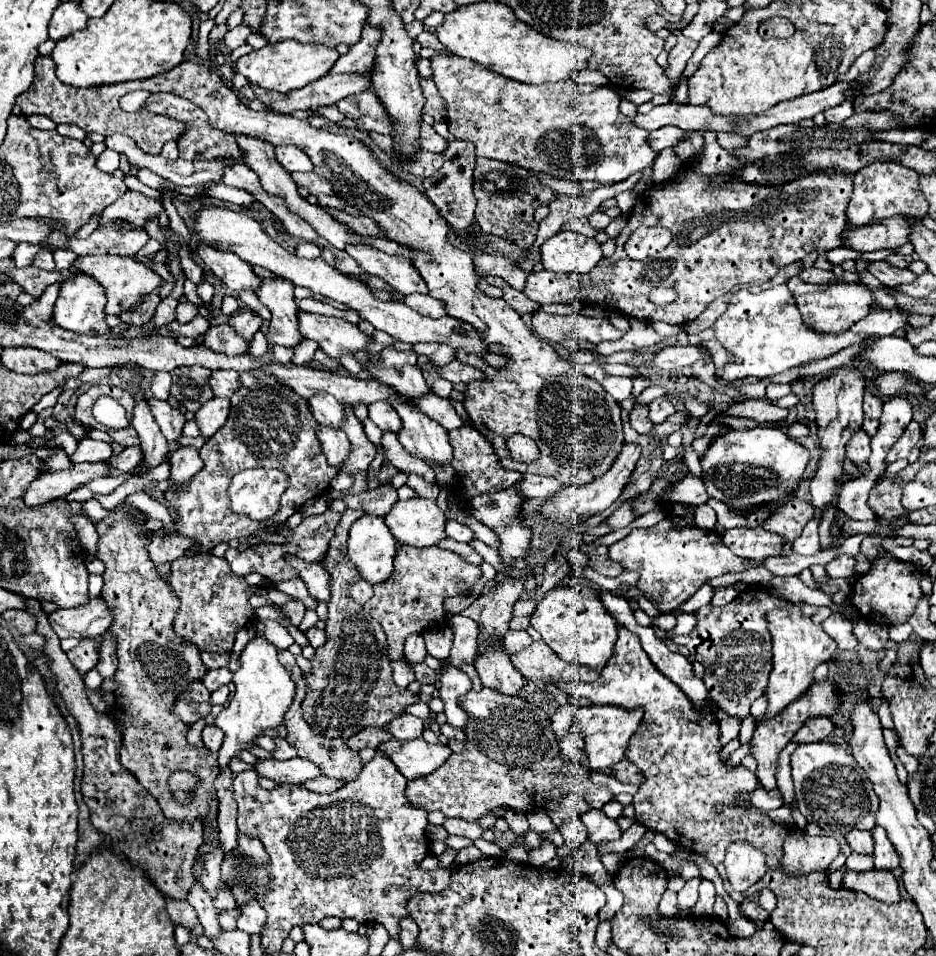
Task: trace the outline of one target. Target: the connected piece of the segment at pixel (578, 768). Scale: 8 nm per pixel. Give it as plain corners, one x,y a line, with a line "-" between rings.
481,688
479,692
469,690
459,698
459,706
467,712
465,726
465,748
461,754
453,754
441,768
435,772
407,782
407,798
411,798
413,806
431,810
441,810
445,818
461,818
467,822
475,822
487,812
495,808
509,808
515,812
539,812
553,798
561,798
567,794
579,794
591,808
603,808
607,802
615,800
615,796
605,788
597,786
589,778
589,770
581,762
565,764
559,752
559,740
551,730
551,718
545,710
525,702
519,696
505,696
491,688

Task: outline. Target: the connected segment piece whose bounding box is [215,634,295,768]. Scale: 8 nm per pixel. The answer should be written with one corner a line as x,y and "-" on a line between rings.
257,634
247,648
239,656
241,668
233,674
233,682
237,686
227,710
215,718
215,724
225,732
225,742
217,754
219,766
229,768
231,758
237,756
239,750
249,750
255,746
257,738
265,734
265,730
277,730
283,726
283,714
289,710
295,696
295,682
291,674
277,660
277,648
263,636

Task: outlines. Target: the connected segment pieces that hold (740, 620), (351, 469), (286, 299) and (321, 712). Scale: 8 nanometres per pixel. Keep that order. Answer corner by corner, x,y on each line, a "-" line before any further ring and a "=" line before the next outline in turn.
749,586
737,600
723,608
713,608
711,604
703,606
697,616
697,626
687,636
671,636
675,646
685,646
695,660
705,666
703,682
709,690
709,696
719,704
727,716
743,720
749,716
753,700
757,700
769,682
771,672
771,636
767,630
765,612
773,608
787,608
789,602
775,598
765,588
=
345,406
345,414
347,414
347,422
343,422
341,430
347,434
347,438
351,442
351,450
349,450
349,454
347,454
341,470
347,472
347,474
367,472
369,464
375,458
375,446
365,436
361,422
353,414
353,406
=
265,278
261,288
257,290
259,300
271,310
273,318
267,328
267,338
275,344
295,348
295,342
303,338
299,334
299,320
297,320
297,304
293,302
293,284
277,278
269,280
=
345,510
339,526
335,528
335,538
329,544
329,552
323,566
331,574
331,602
329,620
325,626
327,642
317,648
311,660
313,672
307,678
307,696
301,704
305,712
305,722
321,736
327,738
351,738
367,726
385,726
403,714
403,708
417,702
419,696
407,688
395,686
391,678
391,660
387,656
387,638
379,622
375,622
363,606
351,602
351,586
359,578
355,566
347,558
347,534
355,520
363,516
363,510

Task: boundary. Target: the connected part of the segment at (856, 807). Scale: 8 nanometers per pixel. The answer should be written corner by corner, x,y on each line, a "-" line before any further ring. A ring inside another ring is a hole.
831,736
815,744
799,744
791,754
791,768
797,808
807,822
817,824
825,832
839,830
843,834
849,830
875,828
875,810
879,808
879,800
873,786
849,750
837,746

